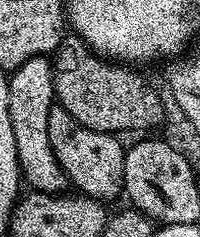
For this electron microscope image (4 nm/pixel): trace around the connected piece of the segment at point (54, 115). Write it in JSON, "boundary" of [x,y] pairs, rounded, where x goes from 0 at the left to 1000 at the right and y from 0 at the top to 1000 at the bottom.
{"boundary":[[[270,447],[245,468],[235,498],[235,570],[255,582],[255,633],[275,633],[275,667],[295,684],[295,700],[325,722],[325,743],[345,755],[350,781],[400,823],[450,827],[465,844],[550,852],[545,844],[575,840],[585,823],[600,831],[620,814],[615,684],[625,679],[630,612],[600,608],[585,595],[600,586],[570,561],[435,549],[435,532],[375,515],[375,498],[355,498],[355,481],[335,481],[335,464],[315,464],[300,447]]]}

